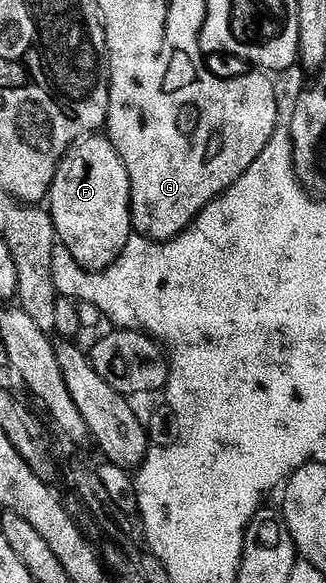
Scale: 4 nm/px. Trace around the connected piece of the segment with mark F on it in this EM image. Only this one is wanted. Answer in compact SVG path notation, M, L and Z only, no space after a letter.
M85 136L61 159L61 167L55 172L53 187L49 189L47 210L53 220L53 229L60 245L71 252L74 260L85 270L100 272L106 270L123 252L134 233L133 217L129 207L129 177L119 152L105 136Z

